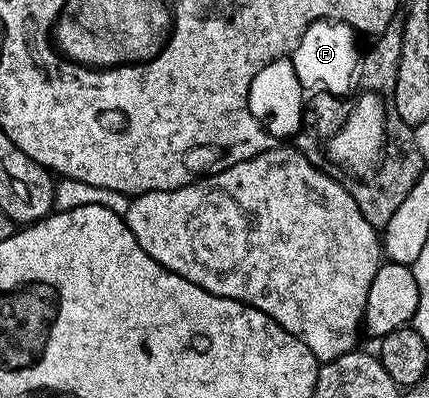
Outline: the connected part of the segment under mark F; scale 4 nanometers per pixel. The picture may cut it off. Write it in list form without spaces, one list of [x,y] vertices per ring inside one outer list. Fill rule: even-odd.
[[[315,21],[306,29],[298,47],[291,54],[297,79],[304,92],[325,90],[331,94],[346,96],[353,75],[359,69],[358,36],[351,25],[343,21]]]

